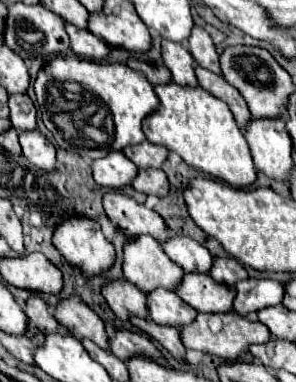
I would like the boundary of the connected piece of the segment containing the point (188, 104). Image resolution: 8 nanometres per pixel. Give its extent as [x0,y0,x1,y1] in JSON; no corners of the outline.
[143,82,257,188]

